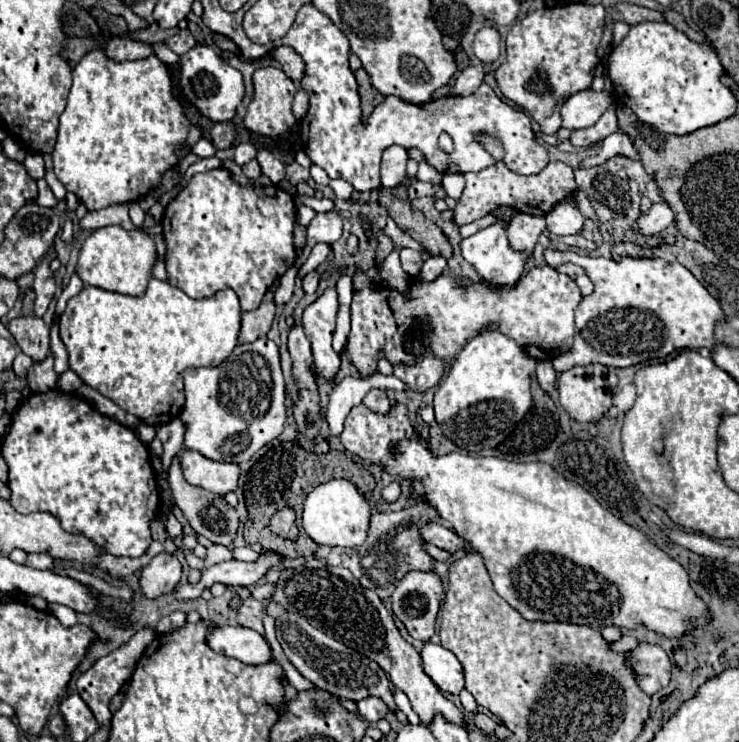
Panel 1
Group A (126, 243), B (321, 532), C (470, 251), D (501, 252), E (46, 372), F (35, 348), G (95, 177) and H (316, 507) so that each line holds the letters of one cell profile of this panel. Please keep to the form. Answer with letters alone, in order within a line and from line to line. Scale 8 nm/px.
A
B H
C D
E
F
G

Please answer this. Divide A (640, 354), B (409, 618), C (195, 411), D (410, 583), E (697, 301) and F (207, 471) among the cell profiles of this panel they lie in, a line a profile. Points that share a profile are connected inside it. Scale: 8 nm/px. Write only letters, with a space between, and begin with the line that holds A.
A E
B D
C
F

